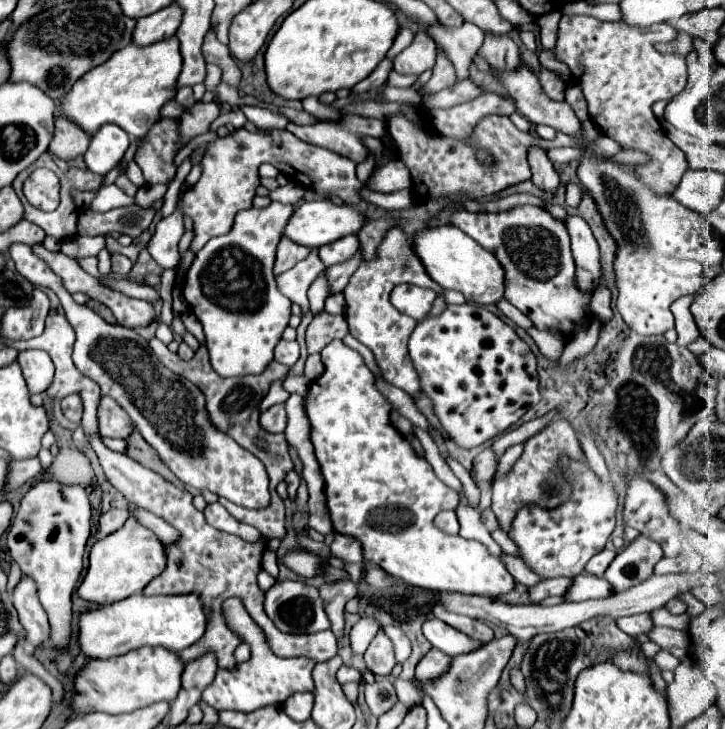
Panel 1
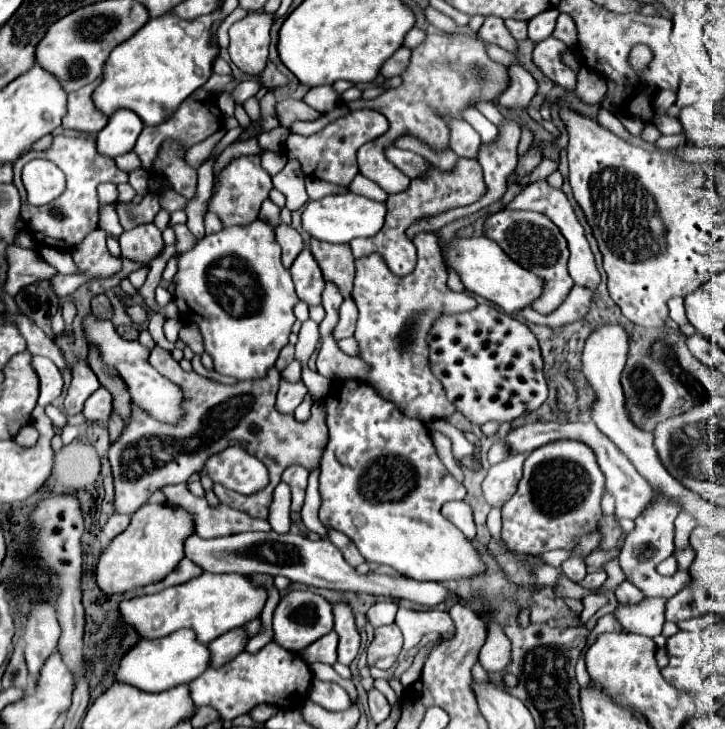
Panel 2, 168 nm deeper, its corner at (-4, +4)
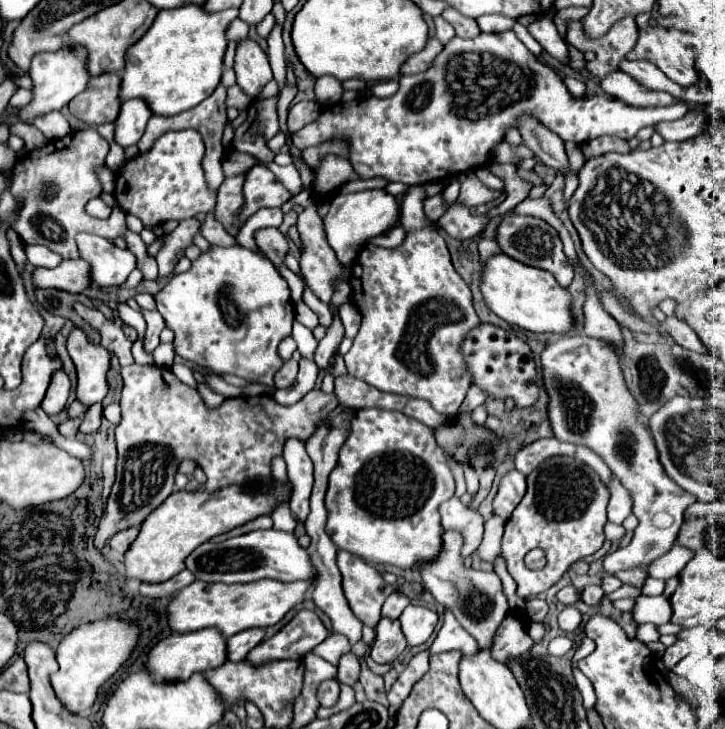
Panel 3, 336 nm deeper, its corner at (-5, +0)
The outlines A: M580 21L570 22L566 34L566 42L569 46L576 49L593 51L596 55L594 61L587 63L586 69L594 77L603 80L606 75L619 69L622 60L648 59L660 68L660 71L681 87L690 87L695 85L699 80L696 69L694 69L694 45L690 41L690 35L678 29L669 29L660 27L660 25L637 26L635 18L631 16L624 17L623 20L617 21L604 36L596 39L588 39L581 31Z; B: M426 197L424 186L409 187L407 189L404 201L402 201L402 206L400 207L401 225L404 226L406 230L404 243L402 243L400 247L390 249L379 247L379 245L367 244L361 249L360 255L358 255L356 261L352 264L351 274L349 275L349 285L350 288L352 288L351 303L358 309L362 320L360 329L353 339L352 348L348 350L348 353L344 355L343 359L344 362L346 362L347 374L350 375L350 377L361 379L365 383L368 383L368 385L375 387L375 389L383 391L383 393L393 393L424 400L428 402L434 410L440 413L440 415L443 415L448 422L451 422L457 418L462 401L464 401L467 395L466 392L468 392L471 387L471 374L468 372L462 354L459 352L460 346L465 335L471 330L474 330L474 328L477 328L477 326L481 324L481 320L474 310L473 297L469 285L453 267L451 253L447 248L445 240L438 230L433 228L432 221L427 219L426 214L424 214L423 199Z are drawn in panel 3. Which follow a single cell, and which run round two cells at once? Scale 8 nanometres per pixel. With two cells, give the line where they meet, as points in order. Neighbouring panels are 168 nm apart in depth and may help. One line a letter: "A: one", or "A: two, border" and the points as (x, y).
A: two, border (637, 26), (635, 43), (624, 58)
B: one

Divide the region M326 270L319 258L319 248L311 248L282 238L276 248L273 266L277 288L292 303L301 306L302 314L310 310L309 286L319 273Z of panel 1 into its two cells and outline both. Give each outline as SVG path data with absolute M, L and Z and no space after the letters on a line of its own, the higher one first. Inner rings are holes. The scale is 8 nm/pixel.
M282 238L276 248L276 256L273 266L274 276L280 275L299 261L305 260L307 258L310 249L304 245L299 245L298 243L291 242L287 238Z
M311 248L305 260L299 261L288 271L275 276L277 288L292 303L299 304L302 314L305 314L310 310L307 296L309 286L323 270L326 270L326 267L319 258L319 248Z

